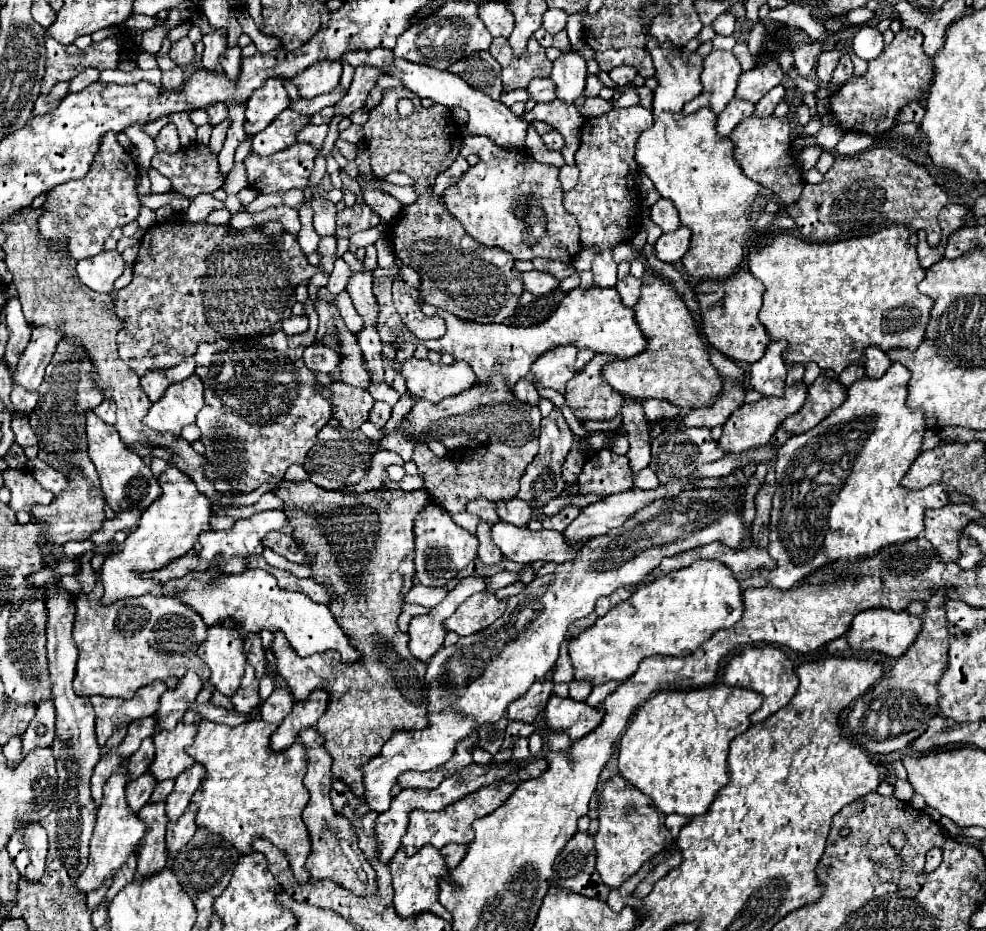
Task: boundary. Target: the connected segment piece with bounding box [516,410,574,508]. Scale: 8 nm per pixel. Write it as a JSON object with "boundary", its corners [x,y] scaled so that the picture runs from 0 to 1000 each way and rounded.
{"boundary":[[[560,440],[556,449],[550,449],[550,455],[548,455],[548,483],[546,483],[544,492],[540,494],[540,498],[533,503],[531,511],[527,513],[527,526],[525,526],[523,533],[533,537],[538,544],[544,544],[544,546],[548,546],[556,537],[568,533],[570,526],[574,524],[574,520],[568,516],[568,503],[570,503],[570,496],[572,496],[574,488],[580,481],[580,475],[582,475],[580,462],[578,462],[578,458],[574,455],[572,447],[566,440]]]}

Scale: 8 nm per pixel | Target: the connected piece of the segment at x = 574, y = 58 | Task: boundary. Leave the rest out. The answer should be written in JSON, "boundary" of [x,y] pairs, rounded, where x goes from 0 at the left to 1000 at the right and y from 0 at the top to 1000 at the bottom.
{"boundary":[[[570,56],[562,64],[558,84],[564,90],[564,105],[580,112],[592,99],[594,86],[594,67],[584,56]]]}

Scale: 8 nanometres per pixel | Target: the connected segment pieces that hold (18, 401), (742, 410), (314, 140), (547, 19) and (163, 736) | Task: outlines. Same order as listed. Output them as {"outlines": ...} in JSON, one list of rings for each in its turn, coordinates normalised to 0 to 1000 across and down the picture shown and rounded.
{"outlines":[[[[12,419],[12,434],[16,443],[24,443],[30,445],[34,440],[39,432],[39,423],[37,421],[28,421],[28,419]]],[[[813,412],[809,417],[799,415],[795,427],[773,427],[769,432],[751,436],[746,443],[742,443],[742,447],[734,455],[734,464],[732,464],[730,473],[728,473],[728,481],[732,481],[736,490],[751,490],[751,488],[757,488],[763,481],[771,481],[771,479],[779,477],[783,466],[793,455],[793,451],[799,449],[801,445],[809,443],[815,430],[817,430],[817,415]]],[[[312,133],[308,140],[302,142],[300,153],[314,153],[314,155],[318,155],[322,160],[325,160],[329,148],[331,148],[331,144],[333,144],[333,135],[335,135],[335,133],[329,133],[329,135],[316,135],[316,133]]],[[[554,11],[554,15],[552,15],[552,30],[556,32],[556,34],[566,34],[566,32],[572,32],[572,28],[574,28],[574,21],[576,21],[576,13],[572,13],[572,11]]],[[[181,776],[181,780],[174,786],[162,786],[156,791],[156,816],[150,825],[150,831],[158,836],[158,840],[164,838],[176,838],[181,831],[185,831],[189,825],[197,821],[197,814],[189,808],[189,801],[197,795],[197,780],[189,780]]]]}

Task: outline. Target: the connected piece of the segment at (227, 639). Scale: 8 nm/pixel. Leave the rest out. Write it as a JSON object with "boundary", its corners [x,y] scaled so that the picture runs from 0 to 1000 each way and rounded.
{"boundary":[[[213,672],[211,685],[201,696],[201,707],[213,718],[213,733],[219,741],[227,748],[237,748],[252,711],[247,702],[247,685],[235,675]]]}

